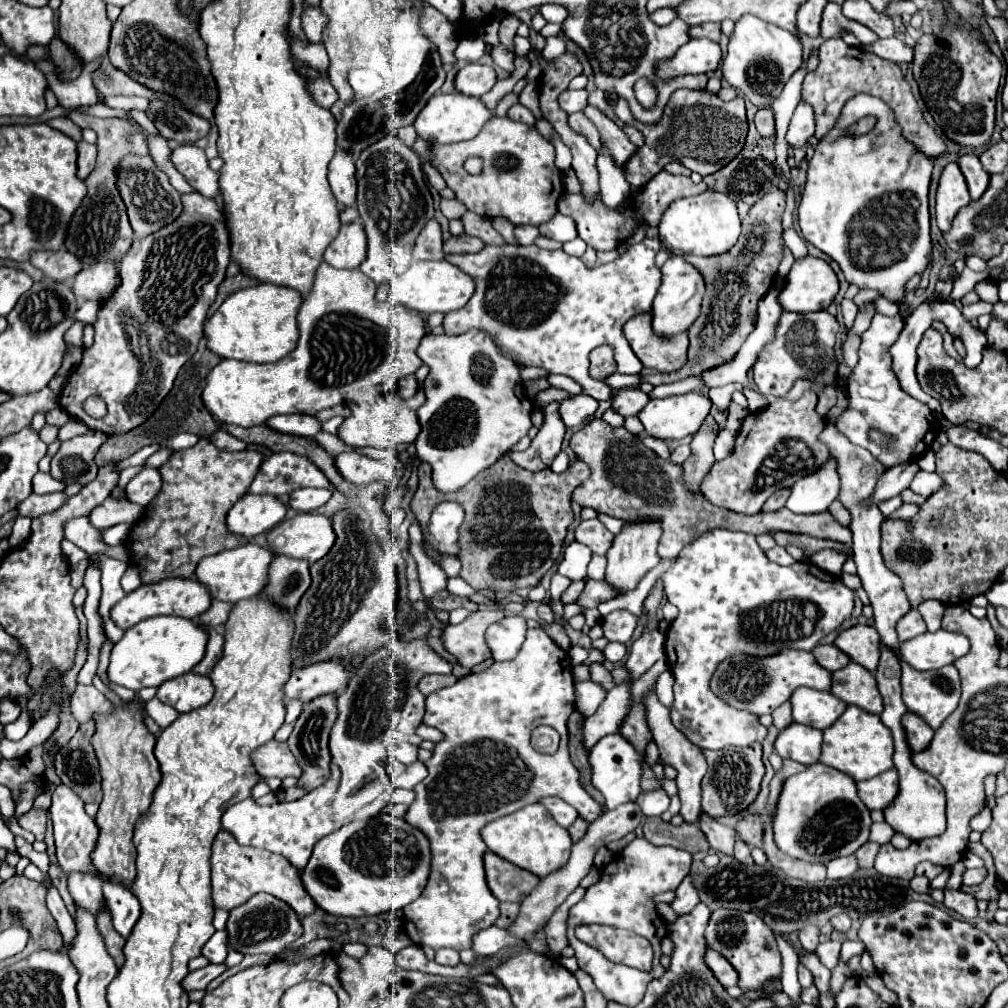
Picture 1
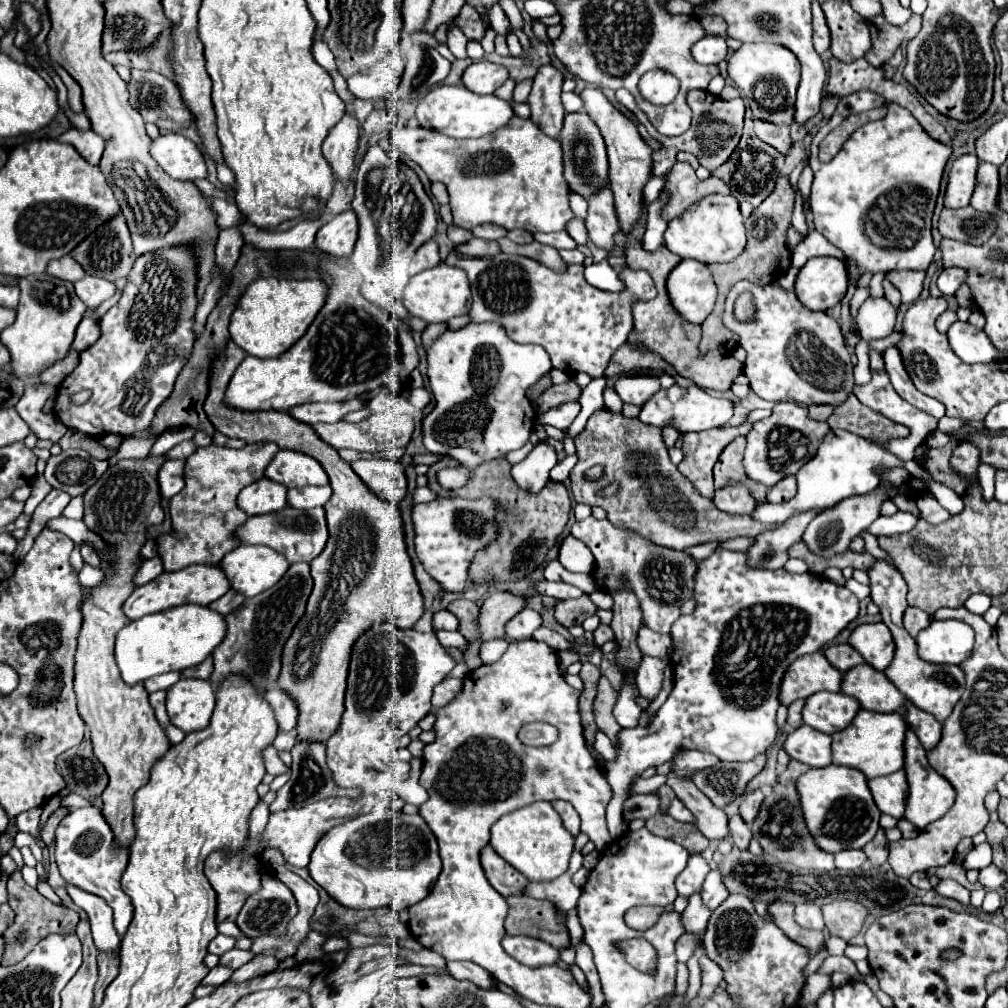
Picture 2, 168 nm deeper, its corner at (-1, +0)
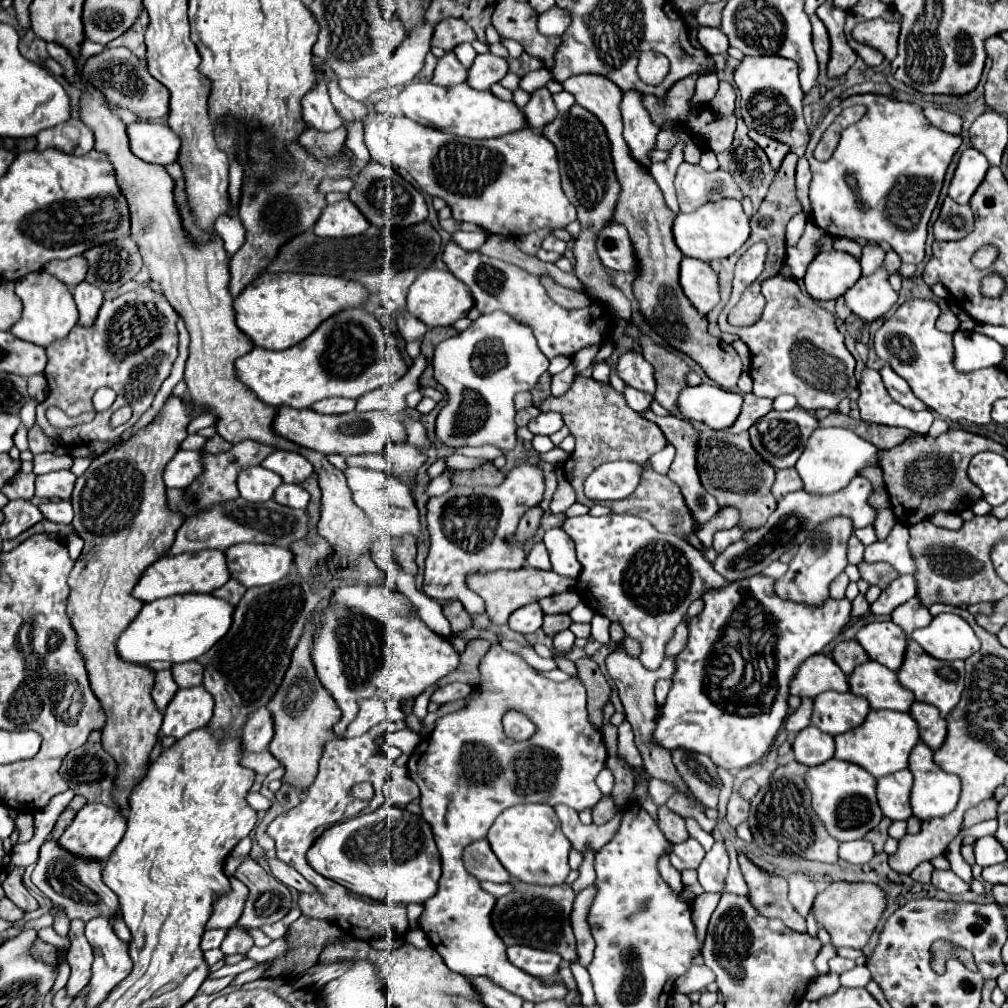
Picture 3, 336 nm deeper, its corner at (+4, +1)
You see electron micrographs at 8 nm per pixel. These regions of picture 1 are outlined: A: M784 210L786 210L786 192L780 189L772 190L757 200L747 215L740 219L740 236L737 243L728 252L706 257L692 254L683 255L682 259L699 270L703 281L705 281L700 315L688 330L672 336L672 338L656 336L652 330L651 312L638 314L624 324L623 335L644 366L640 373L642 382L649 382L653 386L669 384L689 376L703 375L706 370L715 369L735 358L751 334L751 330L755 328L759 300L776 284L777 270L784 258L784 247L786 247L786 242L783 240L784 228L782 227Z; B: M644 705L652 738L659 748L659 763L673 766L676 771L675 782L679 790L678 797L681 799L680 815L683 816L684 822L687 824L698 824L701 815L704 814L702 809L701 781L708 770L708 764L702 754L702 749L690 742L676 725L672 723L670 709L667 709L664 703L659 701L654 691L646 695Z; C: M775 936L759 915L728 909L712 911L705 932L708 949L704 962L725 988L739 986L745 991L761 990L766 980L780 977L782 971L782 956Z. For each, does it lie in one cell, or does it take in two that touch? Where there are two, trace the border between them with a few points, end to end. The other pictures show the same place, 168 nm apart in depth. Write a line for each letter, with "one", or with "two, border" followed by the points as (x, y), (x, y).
A: two, border (686, 330), (689, 340), (686, 362), (671, 372), (644, 368)
B: one
C: two, border (708, 949), (711, 948), (718, 951), (734, 967), (738, 974), (738, 985)

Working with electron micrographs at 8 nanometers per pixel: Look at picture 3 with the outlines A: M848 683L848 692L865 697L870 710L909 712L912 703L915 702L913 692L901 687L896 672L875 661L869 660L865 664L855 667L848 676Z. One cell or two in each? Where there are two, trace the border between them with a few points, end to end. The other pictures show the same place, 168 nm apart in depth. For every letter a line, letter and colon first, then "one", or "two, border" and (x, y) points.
A: one

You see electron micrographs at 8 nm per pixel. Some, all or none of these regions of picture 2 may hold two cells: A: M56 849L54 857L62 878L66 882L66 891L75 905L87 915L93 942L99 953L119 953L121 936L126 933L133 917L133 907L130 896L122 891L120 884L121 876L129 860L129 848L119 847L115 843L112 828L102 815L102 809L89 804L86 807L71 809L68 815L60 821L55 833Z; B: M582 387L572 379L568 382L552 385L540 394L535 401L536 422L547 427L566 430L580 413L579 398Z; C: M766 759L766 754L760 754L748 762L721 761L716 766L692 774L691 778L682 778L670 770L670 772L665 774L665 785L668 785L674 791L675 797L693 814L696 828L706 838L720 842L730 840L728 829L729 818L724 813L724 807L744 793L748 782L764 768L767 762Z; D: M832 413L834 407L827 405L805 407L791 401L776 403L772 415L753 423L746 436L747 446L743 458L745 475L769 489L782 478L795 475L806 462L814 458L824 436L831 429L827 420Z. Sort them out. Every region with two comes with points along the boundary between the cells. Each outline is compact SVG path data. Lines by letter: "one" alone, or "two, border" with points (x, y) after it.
A: two, border (67, 885), (70, 883), (85, 891), (99, 895), (111, 909), (113, 928), (120, 937)
B: two, border (578, 401), (559, 403), (537, 413)
C: two, border (691, 778), (691, 781), (716, 806), (723, 809)
D: two, border (807, 407), (807, 412), (812, 418), (826, 421)

